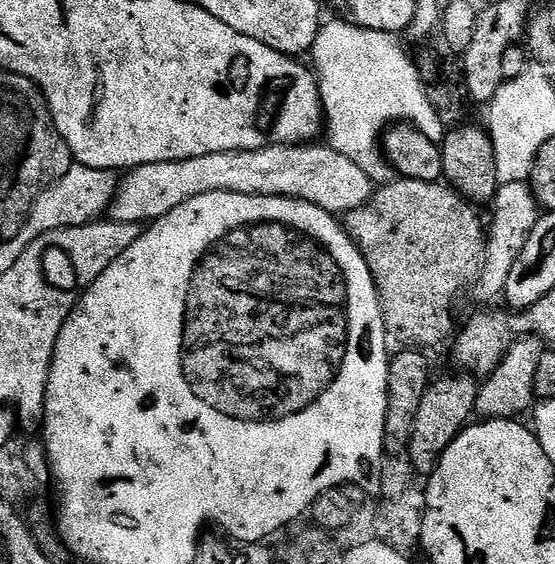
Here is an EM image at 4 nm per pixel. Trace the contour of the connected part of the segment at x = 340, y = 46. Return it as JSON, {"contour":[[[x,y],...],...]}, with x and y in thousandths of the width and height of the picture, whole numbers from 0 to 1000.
{"contour":[[[602,34],[591,41],[582,39],[571,55],[569,73],[559,89],[562,122],[568,140],[573,142],[573,163],[578,168],[582,209],[586,211],[584,232],[589,259],[609,271],[618,271],[631,285],[640,287],[658,309],[668,326],[688,330],[708,323],[714,305],[695,287],[688,266],[686,243],[694,234],[697,218],[728,213],[757,229],[775,248],[798,252],[804,227],[786,206],[784,193],[771,181],[764,165],[760,140],[742,98],[735,98],[723,69],[715,60],[699,55],[663,53],[661,48],[643,48],[627,34]]]}

